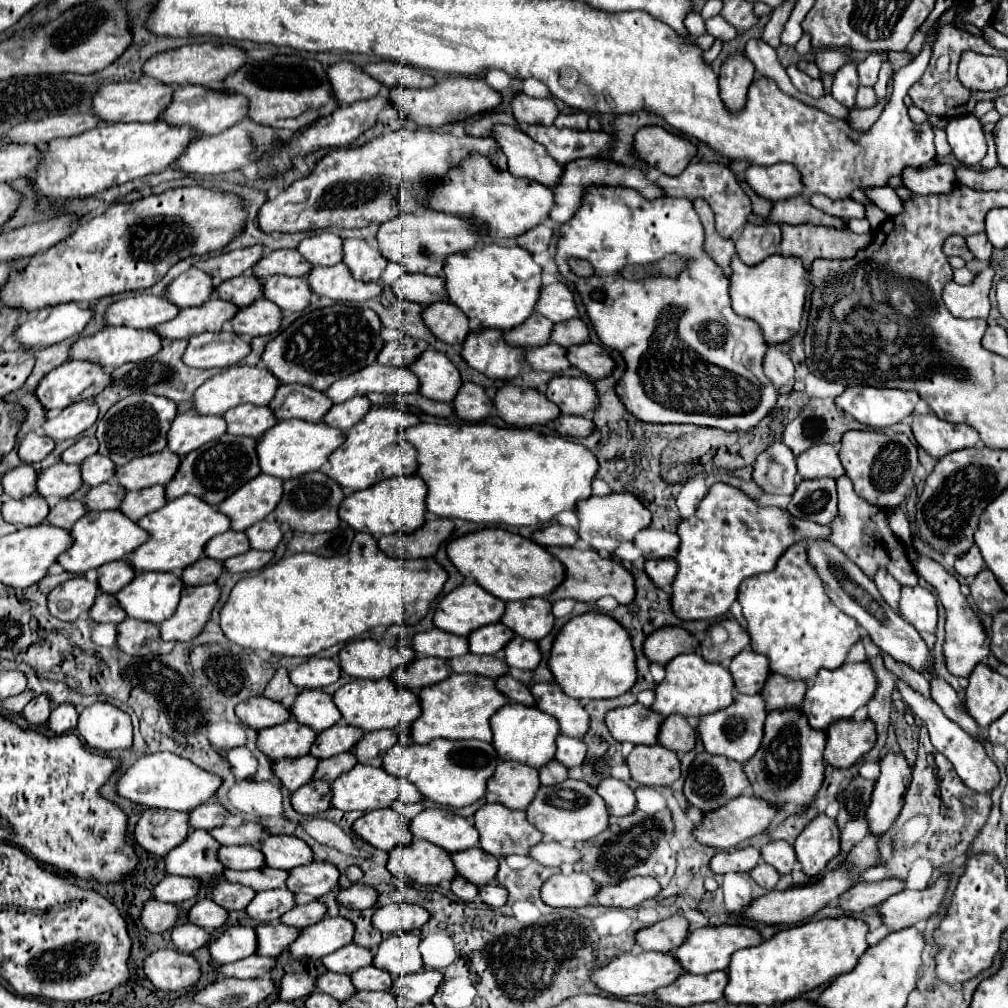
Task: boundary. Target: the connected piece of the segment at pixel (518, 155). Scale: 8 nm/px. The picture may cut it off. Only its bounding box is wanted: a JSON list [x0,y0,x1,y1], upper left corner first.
[492,125,562,185]

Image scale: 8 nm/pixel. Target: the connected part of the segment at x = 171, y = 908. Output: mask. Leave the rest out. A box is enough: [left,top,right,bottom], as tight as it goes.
[140,899,178,933]

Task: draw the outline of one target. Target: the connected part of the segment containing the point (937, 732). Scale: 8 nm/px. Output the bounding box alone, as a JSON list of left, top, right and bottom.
[896,679,1000,793]

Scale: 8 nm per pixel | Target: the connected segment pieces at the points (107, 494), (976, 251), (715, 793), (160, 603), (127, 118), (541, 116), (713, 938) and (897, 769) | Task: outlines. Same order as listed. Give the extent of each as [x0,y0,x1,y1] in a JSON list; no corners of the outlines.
[[84,483,124,511],[966,233,994,261],[684,753,750,811],[116,573,180,625],[92,76,172,123],[510,91,558,125],[674,925,762,975],[864,753,912,835]]

